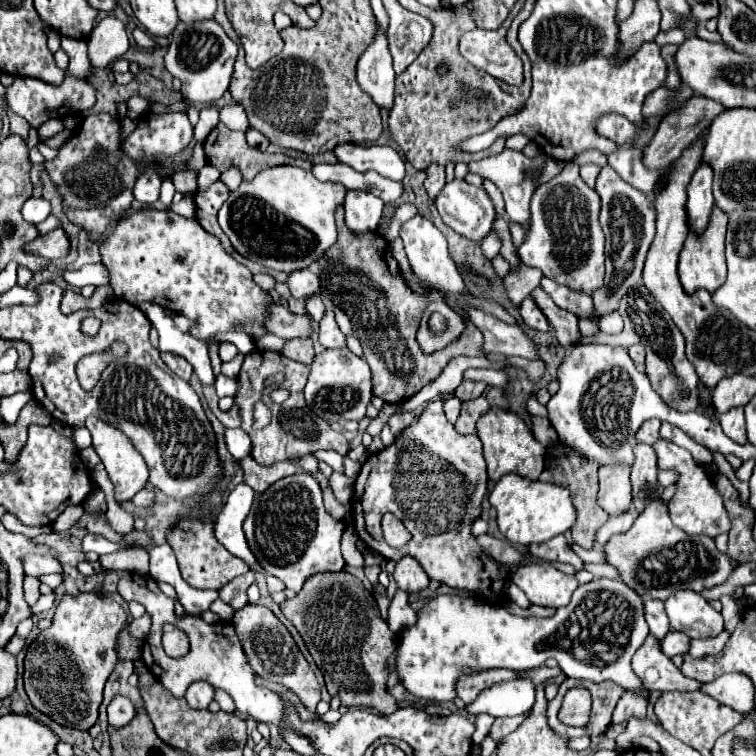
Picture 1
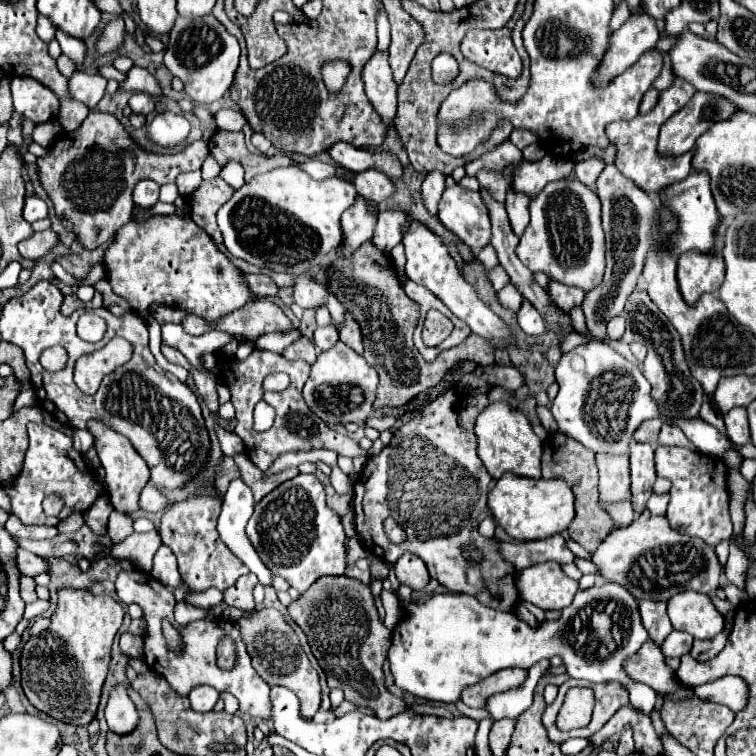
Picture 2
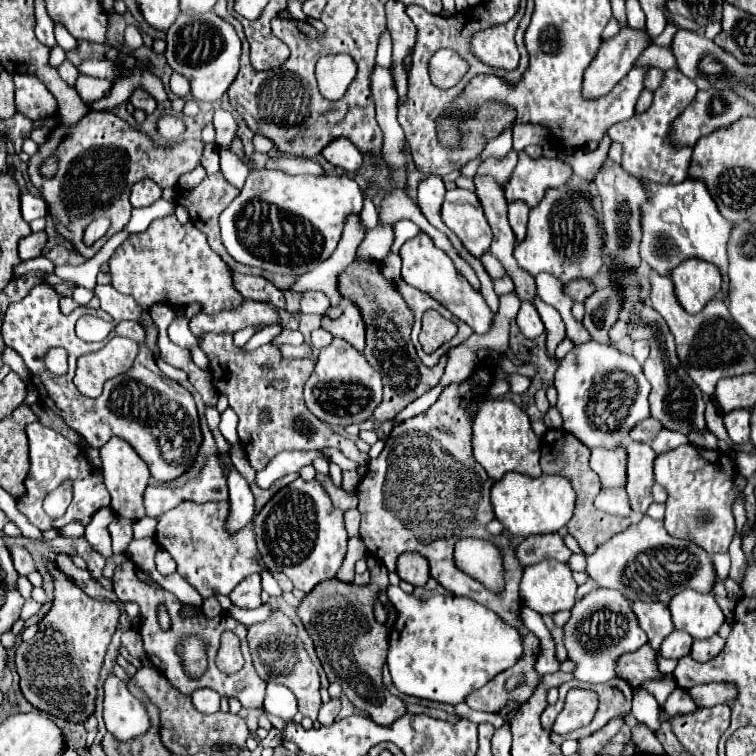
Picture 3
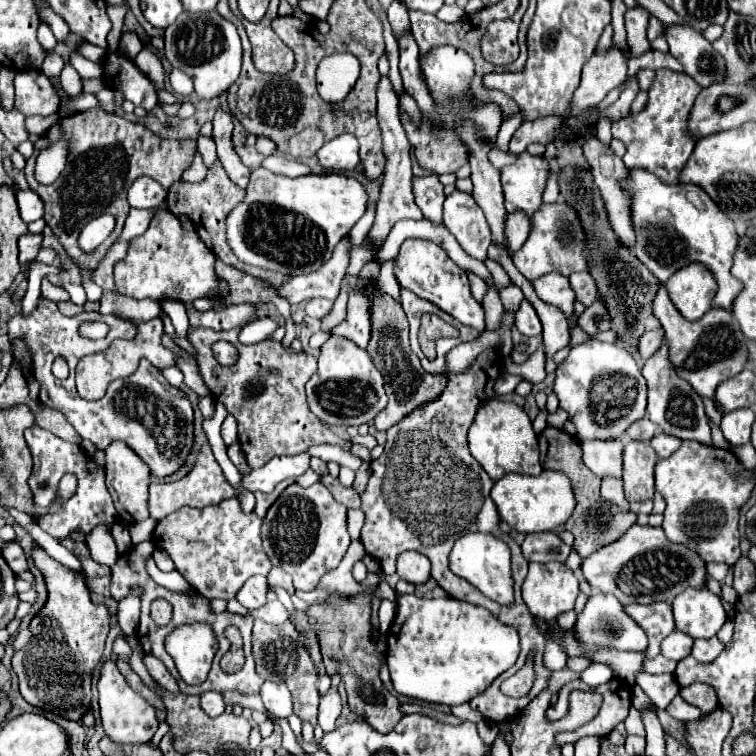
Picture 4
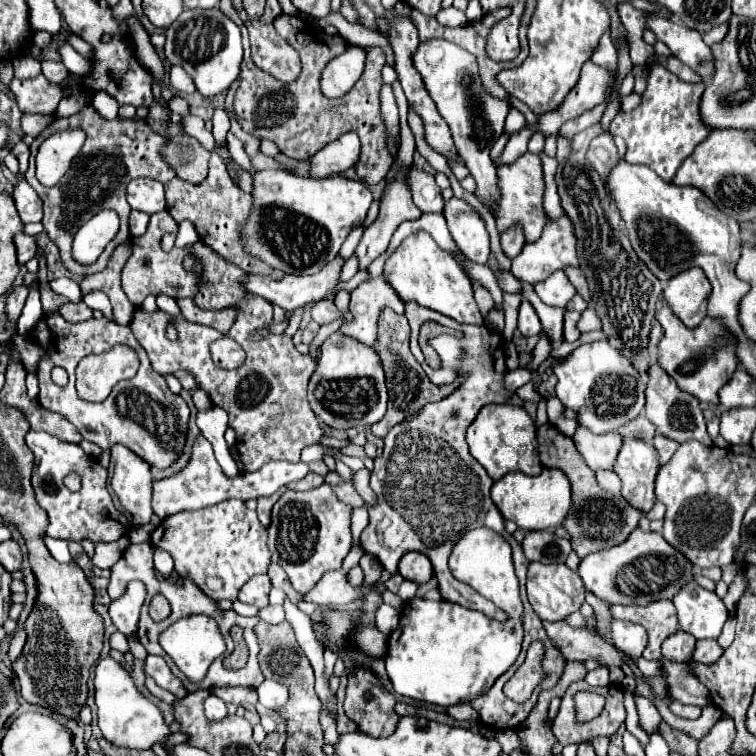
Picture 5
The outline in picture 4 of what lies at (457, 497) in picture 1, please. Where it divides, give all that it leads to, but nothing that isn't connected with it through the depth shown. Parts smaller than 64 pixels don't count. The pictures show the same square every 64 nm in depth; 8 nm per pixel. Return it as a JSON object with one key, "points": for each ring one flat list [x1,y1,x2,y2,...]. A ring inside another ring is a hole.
{"points":[[474,360,472,366,464,374,458,374,458,376,446,374,448,384,434,402,430,402,426,408,410,412,404,420,400,420,396,426,388,430,384,454,378,460,370,462,372,476,368,480,364,494,360,496,362,512,366,516,360,540,366,552,380,562,384,574,394,574,396,558,400,552,416,550,428,556,428,560,432,562,432,578,452,598,484,606,504,624,510,624,520,632,520,644,522,644,520,660,508,672,502,672,484,692,480,692,478,696,470,700,470,706,474,710,480,710,490,722,504,722,504,720,514,718,534,698,534,694,546,686,550,678,550,672,542,668,542,660,540,660,542,650,544,650,544,636,534,626,532,614,528,612,526,604,520,598,520,586,526,578,528,562,524,560,520,546,508,534,500,534,498,530,500,516,490,498,490,488,494,482,484,472,484,468,472,458,468,450,468,438,466,438,468,428,472,426,478,404,484,402,486,398,494,398,492,386,498,374,500,372,496,370,492,360],[470,526,492,526,492,534,496,534,510,546,512,578,514,578,514,602,512,602,514,606,502,606,498,602,492,602,470,582,452,574,448,566,450,564,448,556,456,542,454,538,464,536],[532,650,536,650,536,678,534,678,532,690,528,692,528,696,522,696,522,698,504,696,500,692,500,684,526,664,526,658]]}

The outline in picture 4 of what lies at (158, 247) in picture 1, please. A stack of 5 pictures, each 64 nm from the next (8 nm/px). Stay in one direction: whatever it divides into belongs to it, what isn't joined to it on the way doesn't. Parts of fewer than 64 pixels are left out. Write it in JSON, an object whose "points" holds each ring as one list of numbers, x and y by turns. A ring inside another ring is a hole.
{"points":[[160,210,154,214,150,228,146,234,128,244,126,258,114,264,114,282,116,290,124,296,144,300,178,300,190,304,196,298,212,298,226,306,226,298,230,294,226,280,222,280,216,272,216,256,202,242,196,230,184,230,180,220,168,212]]}

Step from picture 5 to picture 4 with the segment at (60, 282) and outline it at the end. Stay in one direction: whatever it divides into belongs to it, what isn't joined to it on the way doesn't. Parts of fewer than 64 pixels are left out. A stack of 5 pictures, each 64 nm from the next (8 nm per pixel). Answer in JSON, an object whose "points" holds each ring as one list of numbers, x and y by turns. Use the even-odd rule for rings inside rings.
{"points":[[64,284,62,288,70,294,70,300,74,304,80,304,82,306,86,302,86,292,84,292,84,288,80,284]]}

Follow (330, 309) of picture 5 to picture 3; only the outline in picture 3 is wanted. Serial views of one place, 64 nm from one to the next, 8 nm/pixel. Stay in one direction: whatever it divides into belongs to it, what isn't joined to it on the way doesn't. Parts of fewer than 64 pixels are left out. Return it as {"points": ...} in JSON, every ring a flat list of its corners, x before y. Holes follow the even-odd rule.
{"points":[[302,292,300,294,300,310,304,314,324,314,328,308,330,308,330,302,322,292]]}

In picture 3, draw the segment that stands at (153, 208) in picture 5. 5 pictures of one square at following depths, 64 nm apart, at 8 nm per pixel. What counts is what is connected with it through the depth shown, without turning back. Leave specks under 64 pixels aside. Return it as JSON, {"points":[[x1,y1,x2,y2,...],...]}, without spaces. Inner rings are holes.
{"points":[[143,179,142,182,136,182,132,186,132,196,130,202,134,208,144,208,156,202,162,196,162,188,156,186,156,183,150,179]]}

